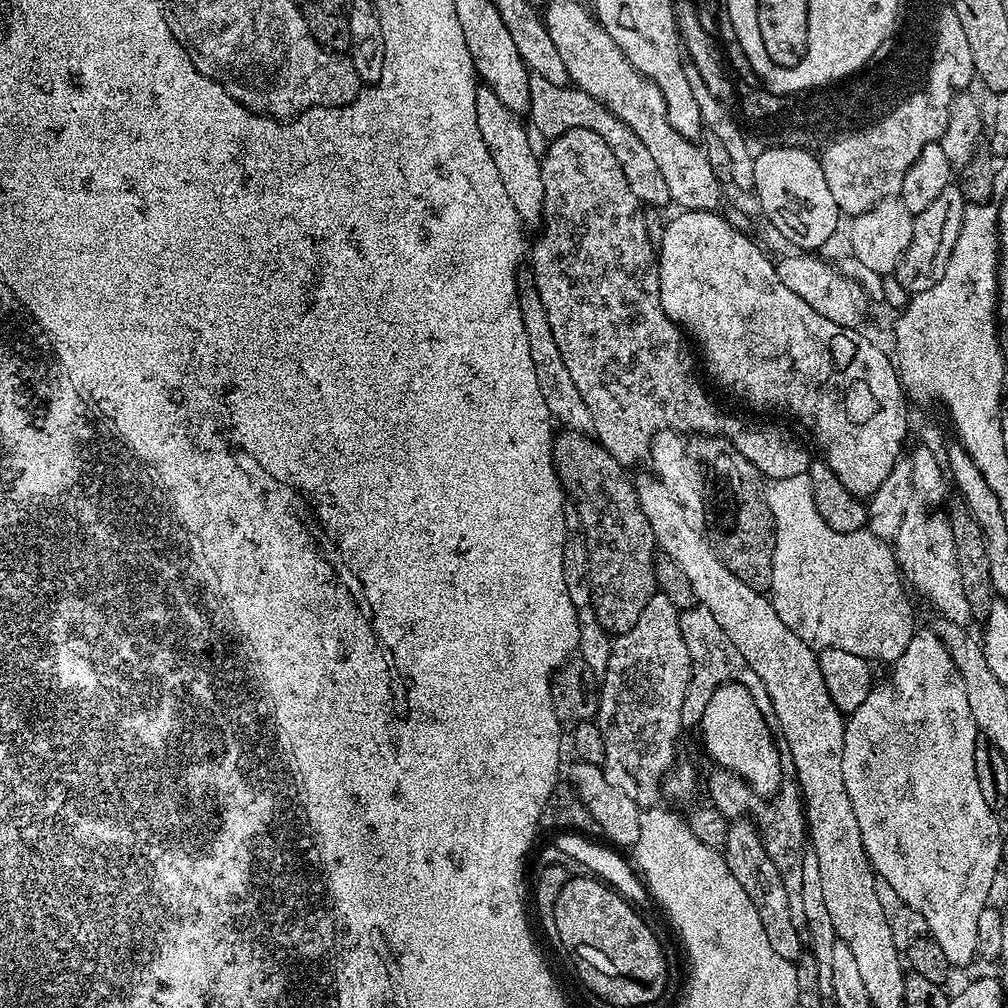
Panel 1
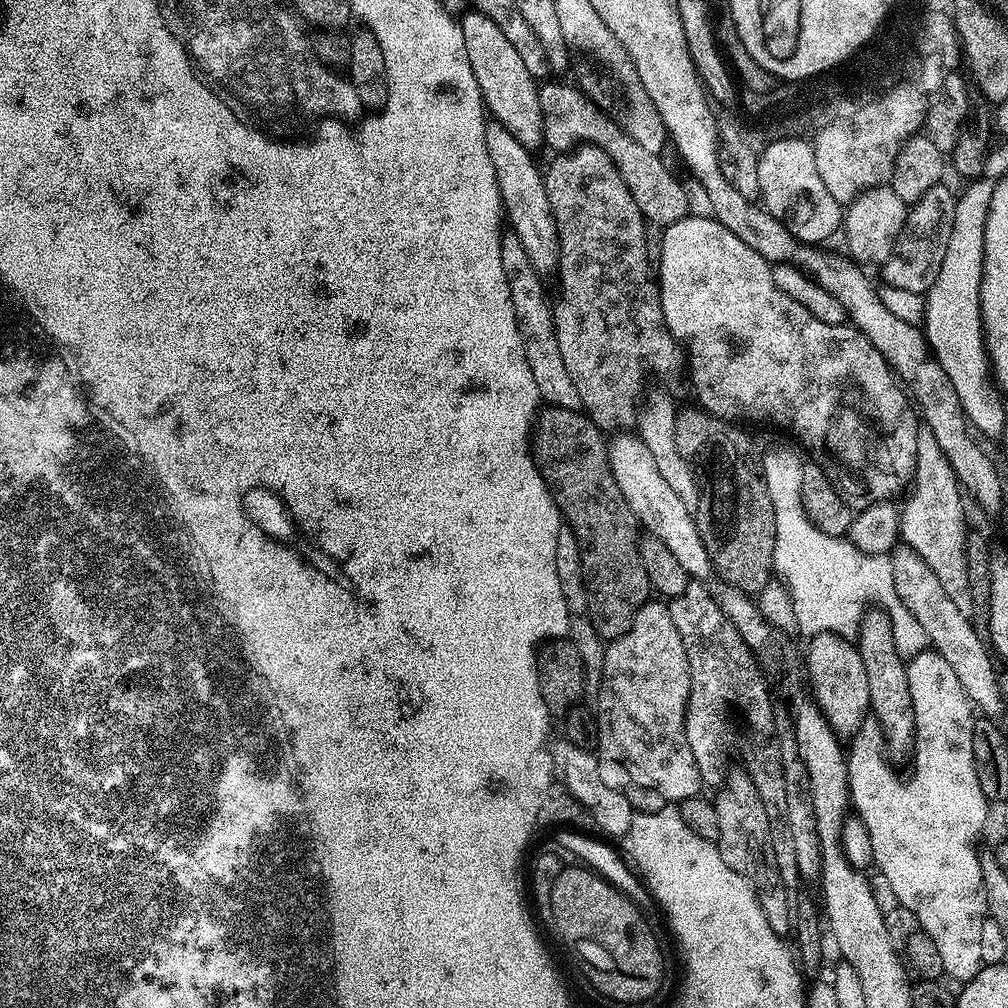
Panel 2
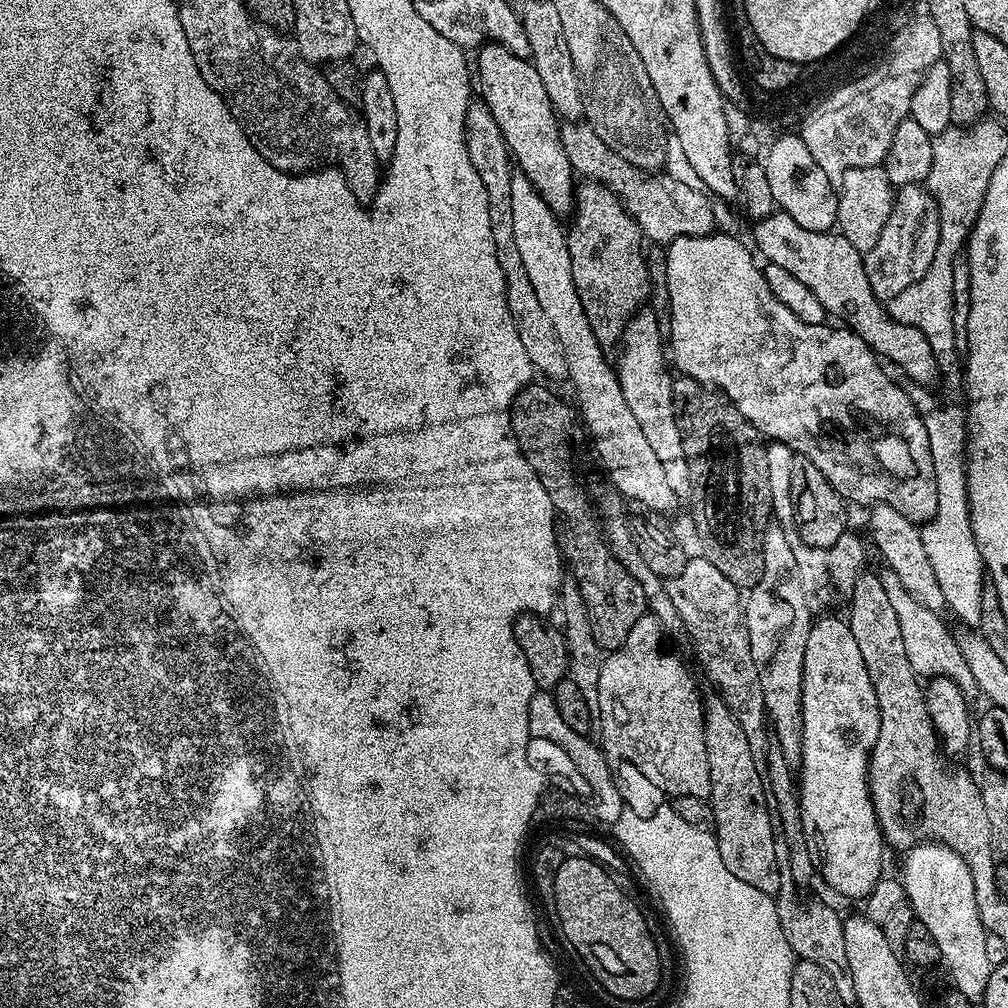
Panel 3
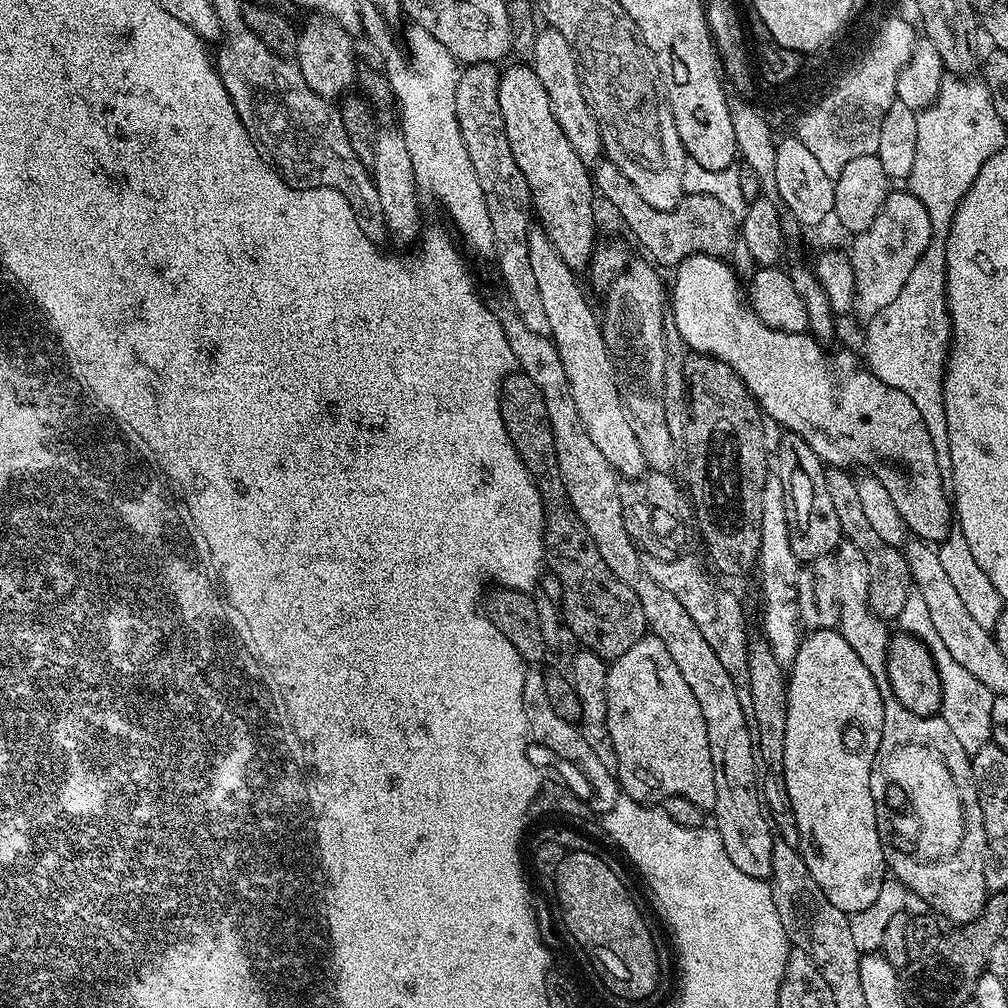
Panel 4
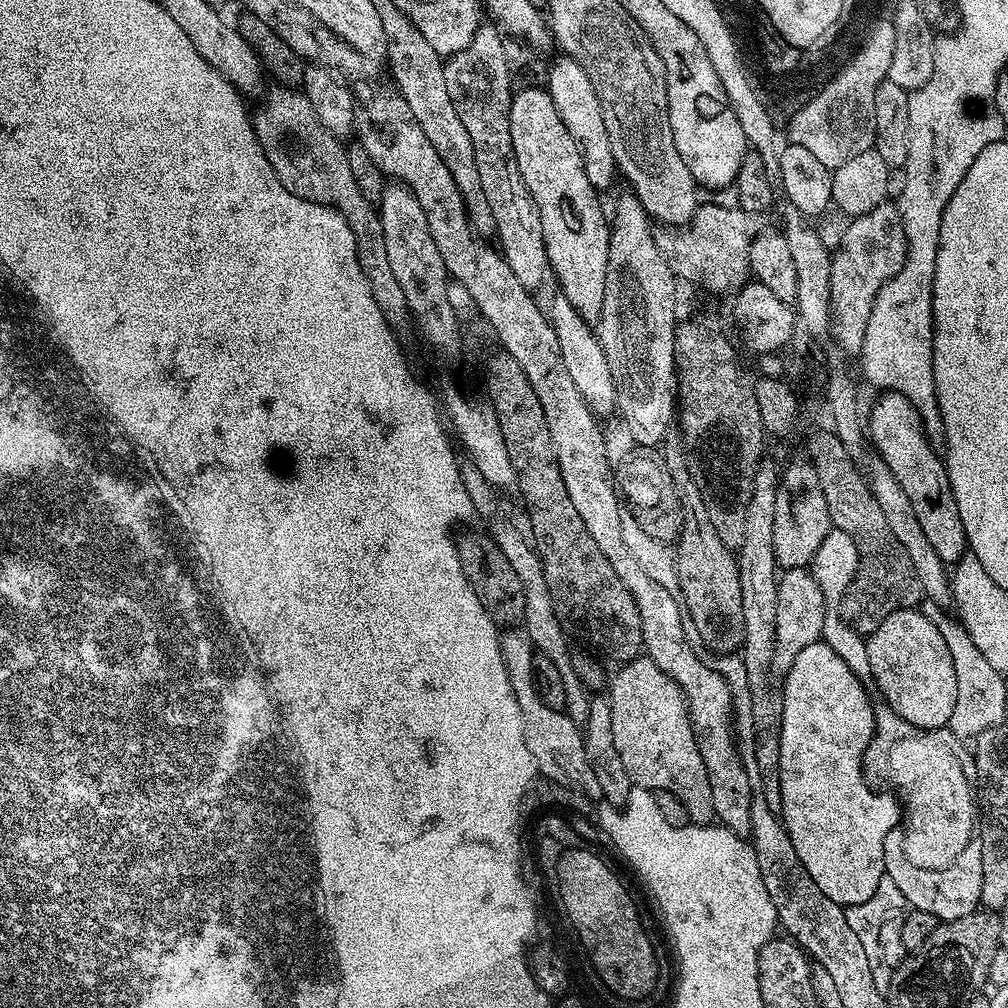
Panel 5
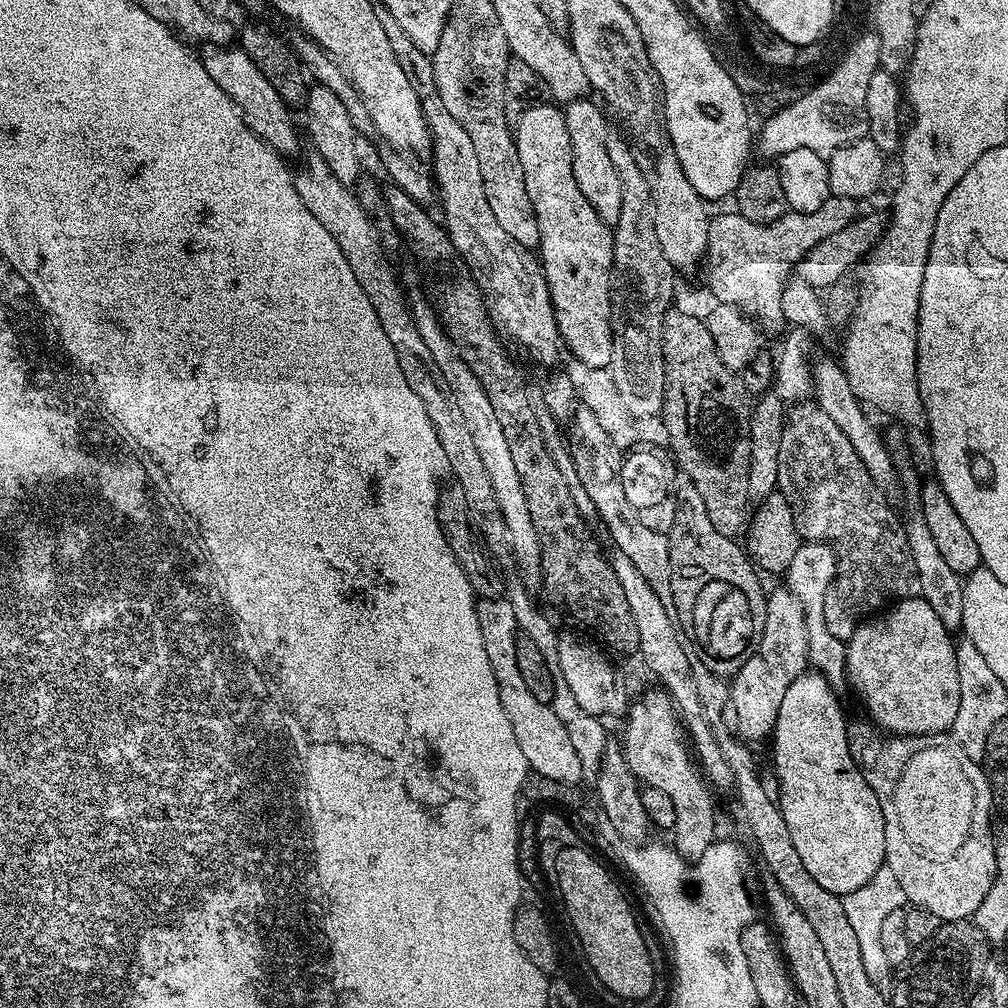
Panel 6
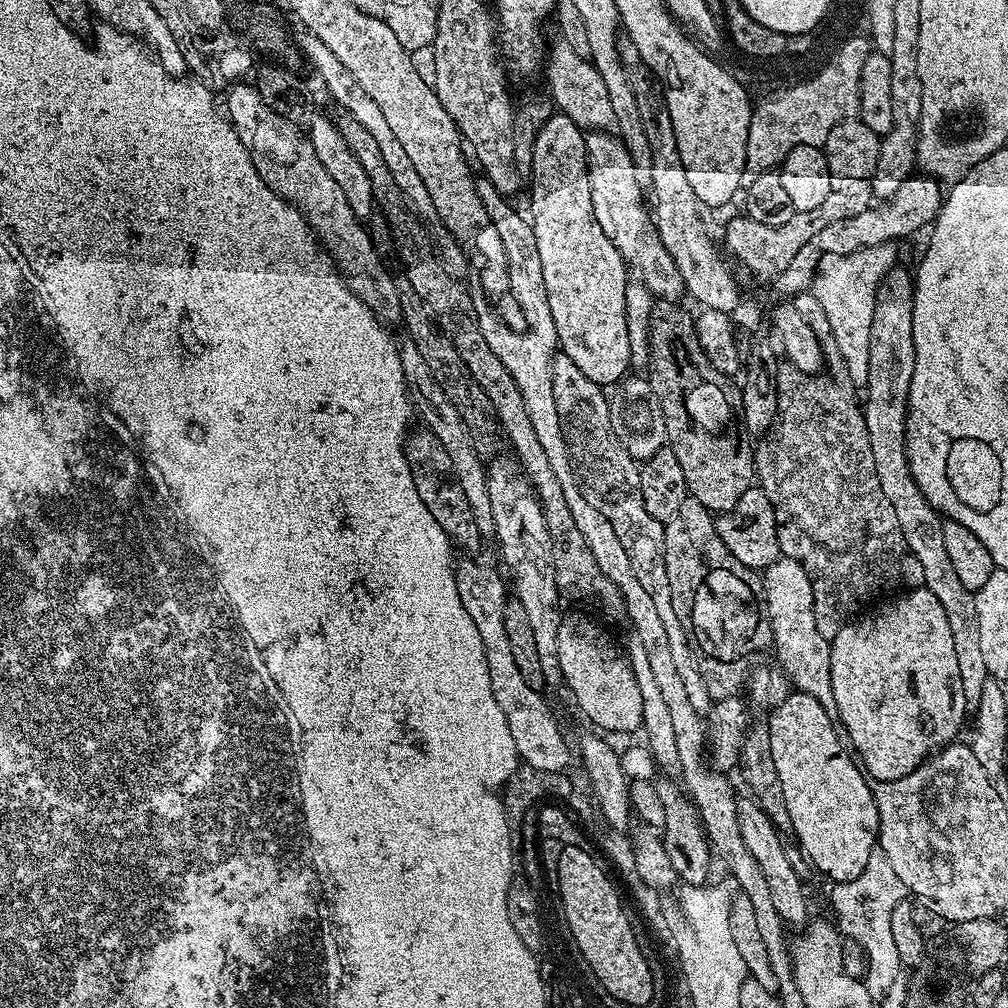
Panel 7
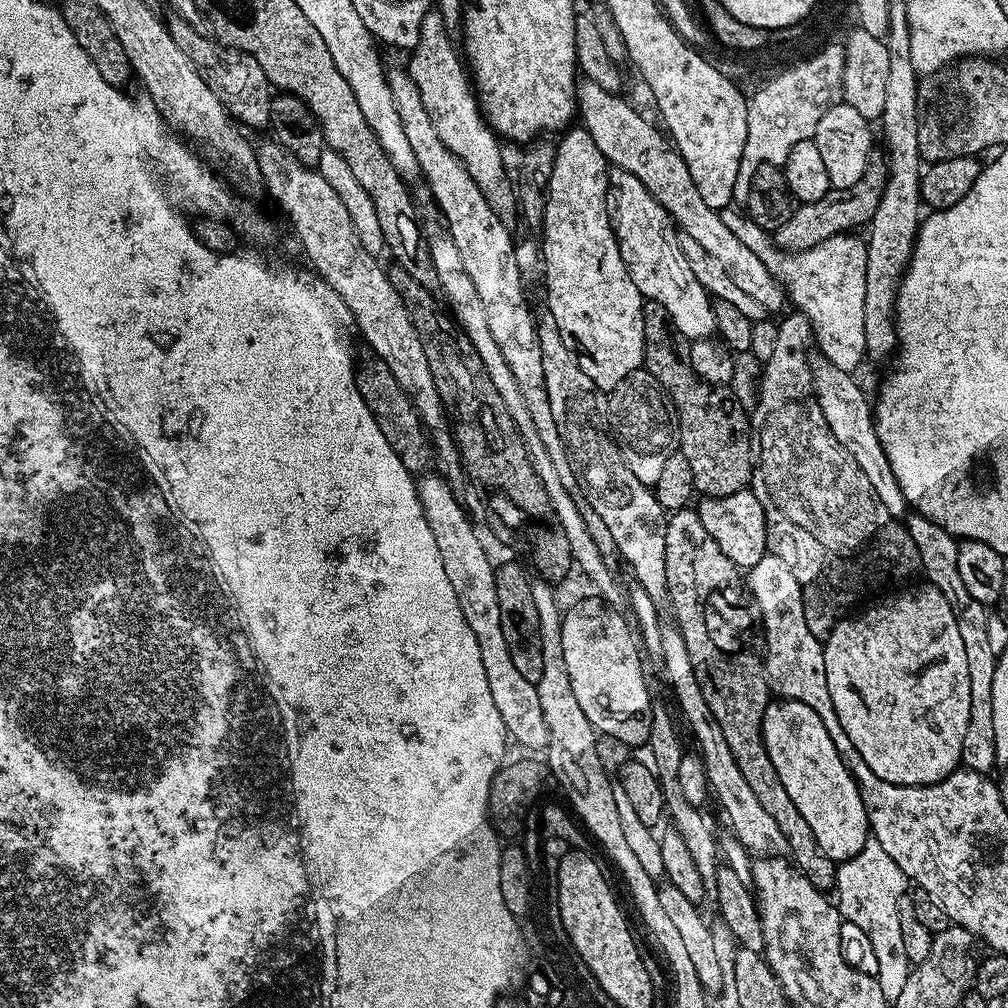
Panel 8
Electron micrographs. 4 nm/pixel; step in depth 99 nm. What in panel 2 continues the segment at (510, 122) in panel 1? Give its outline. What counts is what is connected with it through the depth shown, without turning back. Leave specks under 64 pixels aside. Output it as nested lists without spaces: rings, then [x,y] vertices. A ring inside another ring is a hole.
[[[495,122],[485,123],[484,141],[486,154],[490,154],[490,162],[494,166],[494,174],[498,178],[500,203],[503,215],[510,223],[511,231],[518,234],[518,242],[522,242],[522,250],[526,250],[526,258],[530,258],[530,266],[541,274],[555,273],[560,267],[560,239],[554,222],[554,214],[550,206],[550,198],[546,198],[544,172],[532,161],[533,153],[506,126]]]

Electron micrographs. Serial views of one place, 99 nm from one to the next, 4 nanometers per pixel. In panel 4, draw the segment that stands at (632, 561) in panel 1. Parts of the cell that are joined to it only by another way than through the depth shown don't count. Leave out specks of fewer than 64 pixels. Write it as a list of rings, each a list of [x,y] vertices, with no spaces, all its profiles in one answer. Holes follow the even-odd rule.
[[[512,372],[500,387],[500,409],[506,434],[510,434],[514,450],[518,450],[544,499],[544,562],[547,571],[552,571],[560,583],[558,604],[562,609],[563,627],[572,631],[581,649],[618,659],[648,632],[646,614],[642,614],[642,602],[638,602],[638,594],[634,594],[634,590],[630,590],[630,586],[626,586],[626,582],[622,582],[622,578],[618,578],[614,570],[602,562],[598,546],[570,506],[566,486],[562,486],[556,465],[554,434],[550,430],[546,402],[542,402],[538,386],[534,386],[534,382],[530,382],[524,372]]]

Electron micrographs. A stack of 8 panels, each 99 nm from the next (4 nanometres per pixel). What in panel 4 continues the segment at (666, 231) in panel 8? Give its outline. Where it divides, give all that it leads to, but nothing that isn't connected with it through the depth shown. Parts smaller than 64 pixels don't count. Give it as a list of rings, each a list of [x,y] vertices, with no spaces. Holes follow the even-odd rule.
[[[544,26],[537,31],[530,66],[538,74],[542,86],[546,86],[546,98],[550,98],[550,110],[554,110],[558,126],[562,126],[562,134],[566,134],[570,146],[574,146],[574,154],[578,154],[578,158],[582,158],[584,164],[595,165],[604,151],[602,134],[584,93],[584,84],[580,80],[580,63],[576,61],[570,42],[562,38],[557,28]]]

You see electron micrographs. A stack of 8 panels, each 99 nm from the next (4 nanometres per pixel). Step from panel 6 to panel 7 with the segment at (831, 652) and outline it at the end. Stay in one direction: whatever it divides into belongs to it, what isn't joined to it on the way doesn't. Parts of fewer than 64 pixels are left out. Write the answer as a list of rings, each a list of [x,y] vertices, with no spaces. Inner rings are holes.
[[[781,555],[769,568],[763,569],[764,606],[772,624],[771,643],[776,644],[778,668],[788,677],[791,687],[810,694],[822,702],[822,710],[830,714],[832,721],[839,721],[838,706],[834,702],[834,690],[830,686],[831,643],[818,634],[814,626],[814,594],[808,572],[794,558]]]

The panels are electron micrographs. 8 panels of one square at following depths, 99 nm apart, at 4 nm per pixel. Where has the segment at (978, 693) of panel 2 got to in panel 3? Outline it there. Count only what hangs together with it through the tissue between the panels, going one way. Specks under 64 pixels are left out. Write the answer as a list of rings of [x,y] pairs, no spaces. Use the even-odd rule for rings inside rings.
[[[875,504],[869,509],[866,528],[867,531],[870,530],[868,536],[871,545],[873,542],[887,566],[896,576],[899,587],[906,589],[920,605],[926,606],[932,612],[943,611],[946,602],[941,586],[931,569],[930,560],[926,558],[920,528],[909,522],[905,515],[899,514],[898,510],[894,510],[888,504]]]

